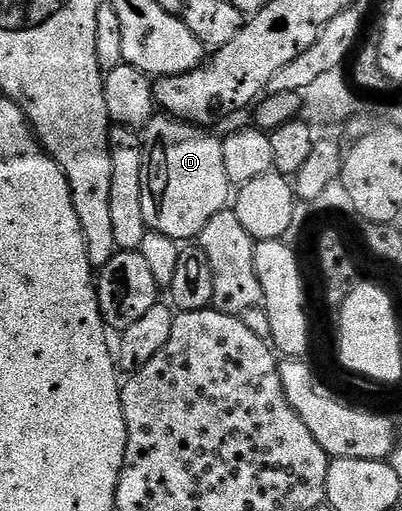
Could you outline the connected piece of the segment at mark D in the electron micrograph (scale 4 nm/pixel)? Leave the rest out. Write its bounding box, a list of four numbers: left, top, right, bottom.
[142,114,234,242]

